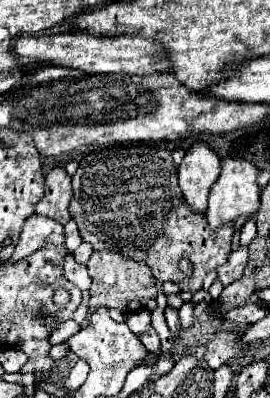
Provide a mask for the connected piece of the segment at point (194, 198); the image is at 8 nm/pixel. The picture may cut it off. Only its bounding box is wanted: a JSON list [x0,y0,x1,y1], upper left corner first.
[178,143,220,213]

